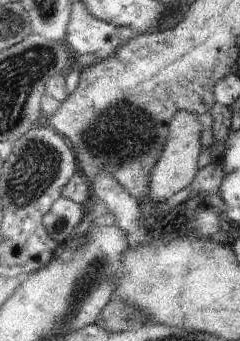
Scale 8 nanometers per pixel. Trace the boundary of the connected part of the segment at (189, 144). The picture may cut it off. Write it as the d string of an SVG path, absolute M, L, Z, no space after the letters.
M184 110L175 115L172 122L170 142L167 143L166 150L163 151L162 158L152 173L152 193L154 194L153 200L155 200L155 203L171 200L175 194L189 188L195 182L195 178L199 176L199 170L201 170L199 156L203 152L201 136L203 136L204 128L205 126L201 124L197 113Z

